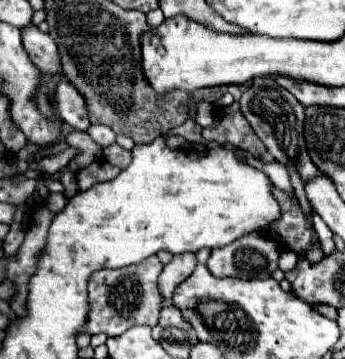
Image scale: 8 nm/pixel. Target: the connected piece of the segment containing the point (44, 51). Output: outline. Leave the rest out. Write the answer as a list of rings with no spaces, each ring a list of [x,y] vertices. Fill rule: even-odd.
[[[36,24],[22,28],[22,44],[30,60],[38,66],[40,72],[56,74],[60,72],[60,56],[56,50],[56,42],[50,34],[42,32]]]

